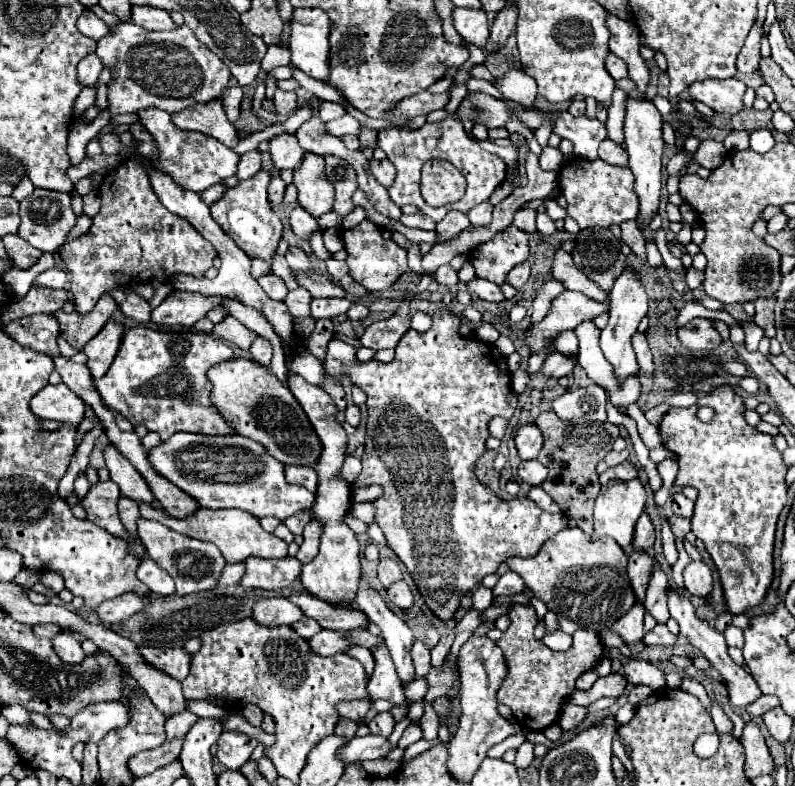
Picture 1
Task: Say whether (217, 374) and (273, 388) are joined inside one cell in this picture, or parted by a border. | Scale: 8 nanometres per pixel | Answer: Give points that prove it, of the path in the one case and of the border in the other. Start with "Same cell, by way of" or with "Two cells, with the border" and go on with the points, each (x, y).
Same cell, by way of (245, 381)

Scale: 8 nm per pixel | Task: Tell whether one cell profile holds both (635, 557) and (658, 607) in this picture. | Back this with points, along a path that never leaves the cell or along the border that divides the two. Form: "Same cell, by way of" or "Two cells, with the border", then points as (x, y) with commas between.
Two cells, with the border (644, 605), (645, 593), (649, 584), (649, 575), (652, 573), (654, 559)

